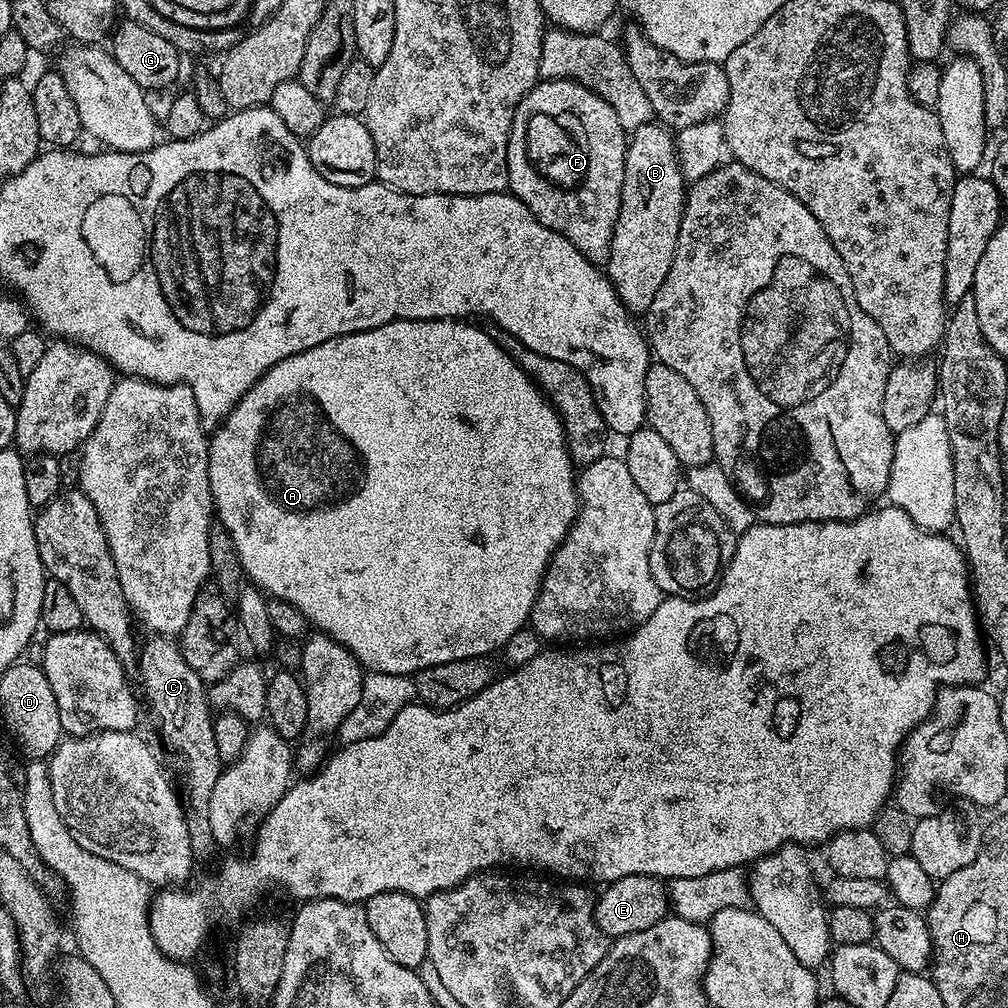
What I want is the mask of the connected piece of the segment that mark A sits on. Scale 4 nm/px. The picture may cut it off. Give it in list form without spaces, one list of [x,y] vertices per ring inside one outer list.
[[[463,319],[451,320],[395,320],[365,332],[355,332],[349,336],[336,336],[333,340],[322,342],[305,352],[294,354],[282,362],[278,362],[267,374],[256,383],[230,410],[230,414],[221,422],[220,427],[211,433],[208,442],[208,477],[212,491],[212,507],[214,516],[230,534],[238,558],[241,560],[243,575],[255,584],[261,592],[273,600],[284,600],[294,605],[313,629],[323,635],[334,638],[360,663],[361,668],[369,673],[402,675],[411,677],[430,666],[442,666],[442,662],[458,662],[469,660],[475,656],[492,656],[503,649],[507,640],[529,623],[532,606],[536,595],[540,593],[540,582],[556,549],[572,529],[578,511],[578,480],[572,470],[574,463],[568,454],[563,422],[551,401],[542,394],[537,383],[517,365],[506,350],[496,346],[484,333],[483,327],[475,328],[472,324],[464,324]]]

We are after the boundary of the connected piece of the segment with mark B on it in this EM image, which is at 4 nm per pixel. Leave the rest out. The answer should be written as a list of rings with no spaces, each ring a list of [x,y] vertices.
[[[659,122],[644,124],[631,133],[626,144],[618,222],[614,226],[606,261],[608,279],[612,281],[620,301],[633,314],[647,313],[650,302],[654,302],[654,294],[662,290],[662,282],[666,282],[666,274],[670,274],[670,266],[674,262],[674,250],[678,242],[678,230],[684,217],[685,199],[686,181],[680,172],[680,157],[673,133]]]

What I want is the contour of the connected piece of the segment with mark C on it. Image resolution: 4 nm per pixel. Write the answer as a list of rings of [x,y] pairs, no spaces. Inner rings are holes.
[[[148,638],[152,640],[143,641],[142,647],[138,652],[138,673],[140,672],[140,684],[144,687],[144,696],[148,699],[148,708],[152,711],[152,720],[156,723],[156,728],[160,731],[160,736],[164,739],[164,744],[172,752],[177,752],[180,755],[180,768],[184,771],[184,792],[182,788],[182,803],[184,805],[184,820],[188,824],[188,833],[190,834],[190,842],[192,843],[193,853],[197,857],[208,856],[214,849],[214,841],[212,838],[212,831],[210,830],[210,794],[214,794],[214,782],[218,782],[222,771],[222,761],[218,754],[218,742],[214,742],[214,726],[212,725],[214,716],[211,709],[208,707],[208,694],[206,691],[205,681],[200,679],[200,676],[193,668],[189,666],[184,657],[184,653],[180,651],[179,647],[171,639],[168,638]]]

